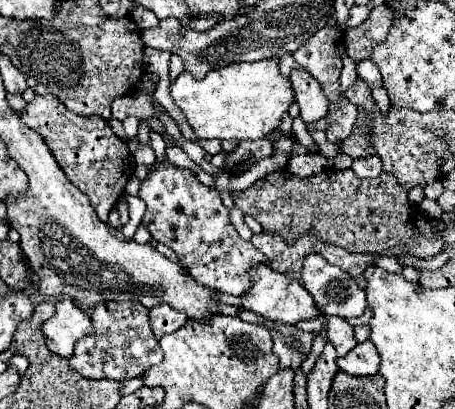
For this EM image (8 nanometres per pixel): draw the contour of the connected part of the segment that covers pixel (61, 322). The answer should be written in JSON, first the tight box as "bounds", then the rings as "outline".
{"bounds":[41,298,93,358],"outline":[[[63,298],[55,304],[55,314],[43,322],[41,328],[47,348],[63,358],[71,356],[75,340],[93,332],[91,318],[79,310],[69,298]]]}

